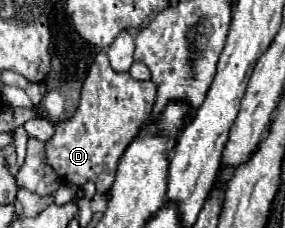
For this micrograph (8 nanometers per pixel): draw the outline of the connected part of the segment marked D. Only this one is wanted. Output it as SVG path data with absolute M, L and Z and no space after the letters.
M98 52L94 64L88 70L88 76L82 86L82 98L76 114L56 124L56 132L46 142L46 158L62 182L72 182L82 186L92 180L98 188L98 194L104 194L112 188L120 156L126 152L128 144L138 136L142 126L152 114L156 100L156 86L140 80L132 80L130 74L118 74L110 68L108 56Z

